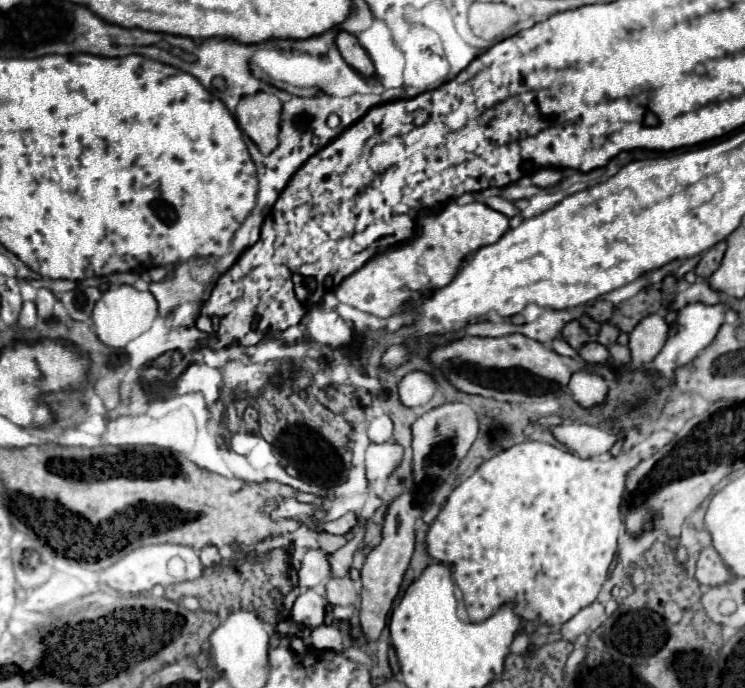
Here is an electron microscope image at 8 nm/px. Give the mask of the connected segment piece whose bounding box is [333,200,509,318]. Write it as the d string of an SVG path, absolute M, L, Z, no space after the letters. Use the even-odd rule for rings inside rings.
M455 200L447 202L439 212L429 212L419 216L419 226L417 226L417 234L413 238L413 242L407 244L399 244L393 246L389 250L385 250L383 254L377 254L373 260L369 260L361 270L353 272L351 276L347 276L335 290L333 294L339 298L339 302L345 302L357 310L381 316L381 318L389 318L393 314L411 314L425 296L431 296L435 290L447 286L459 272L461 264L475 254L479 248L497 242L505 232L509 230L509 218L481 202L471 202L471 204L457 204Z

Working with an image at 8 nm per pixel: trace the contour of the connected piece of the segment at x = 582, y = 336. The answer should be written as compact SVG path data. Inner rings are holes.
M573 320L573 324L567 324L567 326L561 330L561 336L563 336L563 340L565 340L569 346L573 346L573 348L581 348L585 342L589 342L587 332L579 326L577 320Z

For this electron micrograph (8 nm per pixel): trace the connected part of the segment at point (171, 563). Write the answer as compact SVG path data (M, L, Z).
M157 544L157 546L141 546L133 552L129 552L125 558L115 562L109 570L105 570L103 582L107 582L111 588L119 592L129 592L129 594L139 594L139 592L149 592L155 584L171 586L177 582L185 580L195 580L203 572L199 554L189 548L189 546L179 546L179 544Z

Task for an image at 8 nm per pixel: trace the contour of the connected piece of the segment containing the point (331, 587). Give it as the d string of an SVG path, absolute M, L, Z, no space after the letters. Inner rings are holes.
M331 578L327 582L327 602L333 606L349 606L355 604L357 592L353 588L353 580L345 578Z

